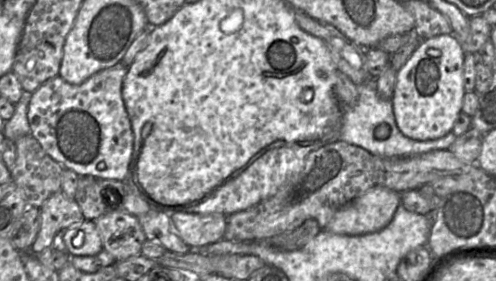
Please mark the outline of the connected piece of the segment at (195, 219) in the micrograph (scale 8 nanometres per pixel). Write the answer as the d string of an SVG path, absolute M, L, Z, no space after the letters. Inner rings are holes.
M175 211L170 220L180 238L191 249L198 249L224 238L227 217L221 213L202 215Z

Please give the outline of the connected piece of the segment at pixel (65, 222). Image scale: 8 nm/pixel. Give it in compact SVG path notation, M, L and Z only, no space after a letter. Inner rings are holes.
M62 191L52 194L39 209L40 229L30 248L34 255L49 247L58 233L84 220L75 199L66 197Z

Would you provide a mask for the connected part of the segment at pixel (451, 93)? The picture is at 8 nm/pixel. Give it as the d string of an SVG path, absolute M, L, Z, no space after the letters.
M452 34L422 40L407 62L397 72L392 96L397 127L407 138L435 140L452 131L462 112L464 56L461 43Z

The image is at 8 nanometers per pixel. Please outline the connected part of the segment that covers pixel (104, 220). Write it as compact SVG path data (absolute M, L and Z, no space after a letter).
M109 210L94 220L102 241L102 247L117 261L141 254L142 245L147 240L138 218L127 212Z

